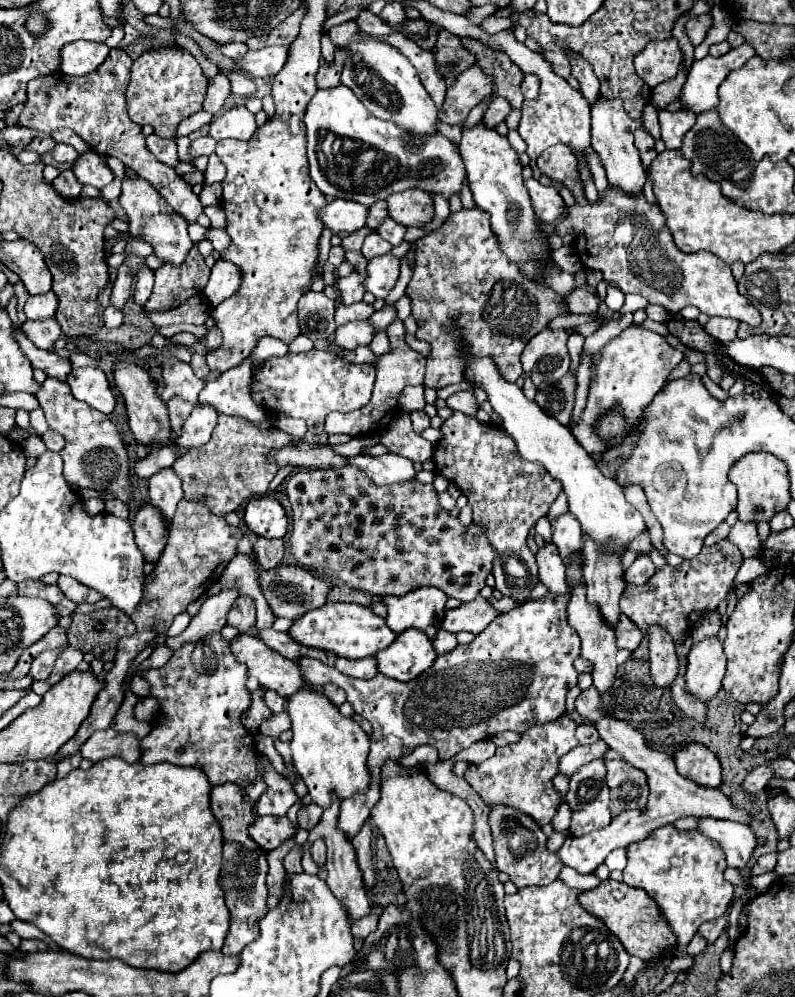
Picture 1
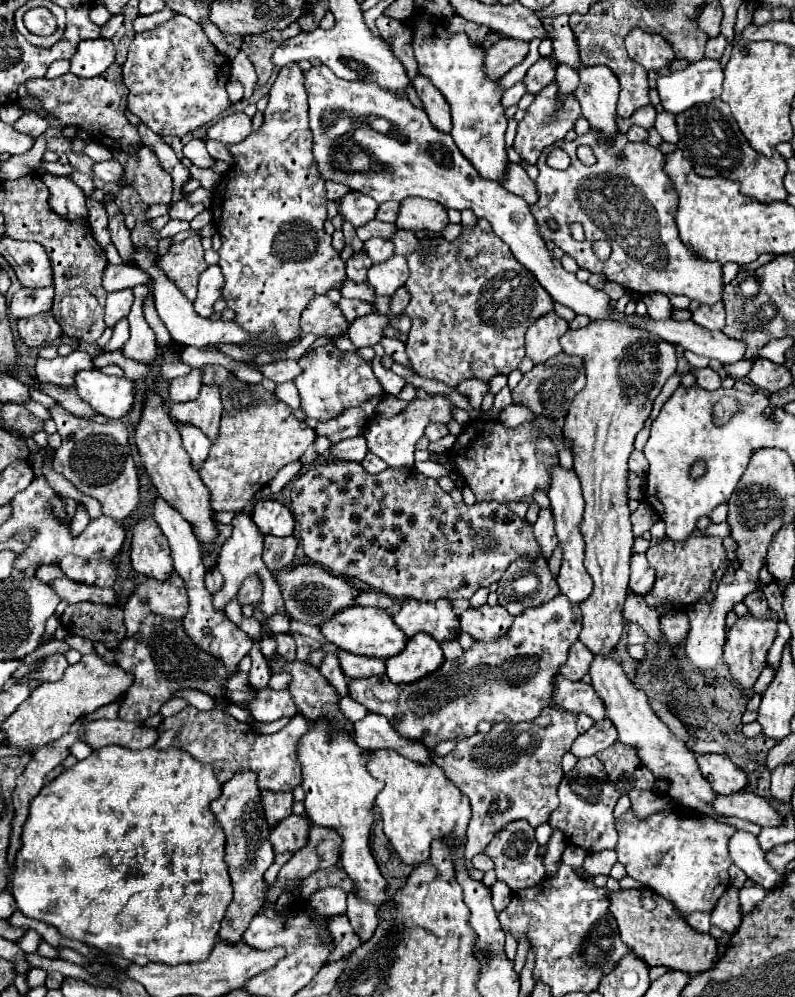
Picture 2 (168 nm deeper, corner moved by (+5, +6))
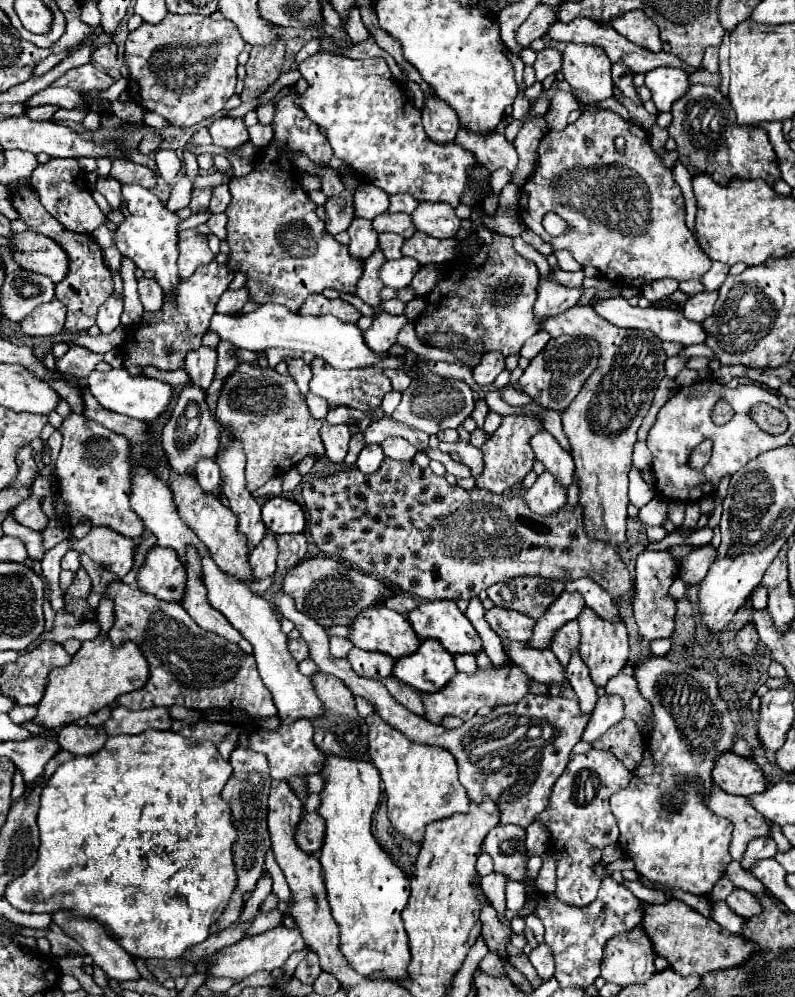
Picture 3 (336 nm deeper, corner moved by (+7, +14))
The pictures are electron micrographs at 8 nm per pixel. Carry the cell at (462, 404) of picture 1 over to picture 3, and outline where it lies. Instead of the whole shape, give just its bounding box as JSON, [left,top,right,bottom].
[473,351,505,385]

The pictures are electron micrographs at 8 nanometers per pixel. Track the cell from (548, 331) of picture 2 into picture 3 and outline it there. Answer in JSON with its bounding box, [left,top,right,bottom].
[535,273,581,323]

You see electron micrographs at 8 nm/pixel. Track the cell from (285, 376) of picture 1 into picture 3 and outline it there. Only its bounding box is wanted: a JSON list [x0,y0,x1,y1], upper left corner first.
[309,357,391,411]

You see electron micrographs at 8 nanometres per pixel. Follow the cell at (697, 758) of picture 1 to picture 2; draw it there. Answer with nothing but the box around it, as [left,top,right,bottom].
[697,755,747,795]

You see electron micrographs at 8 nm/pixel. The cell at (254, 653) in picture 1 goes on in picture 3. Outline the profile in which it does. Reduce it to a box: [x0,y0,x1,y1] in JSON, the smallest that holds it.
[311,673,369,761]

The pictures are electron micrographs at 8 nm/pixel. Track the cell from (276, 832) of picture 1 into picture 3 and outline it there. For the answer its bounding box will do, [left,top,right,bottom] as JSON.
[297,813,325,851]

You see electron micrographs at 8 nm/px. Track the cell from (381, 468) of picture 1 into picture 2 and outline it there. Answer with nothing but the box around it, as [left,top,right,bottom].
[363,453,389,473]

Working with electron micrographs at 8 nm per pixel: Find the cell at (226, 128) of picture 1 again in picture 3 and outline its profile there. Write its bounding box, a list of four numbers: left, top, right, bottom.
[209,117,249,151]

